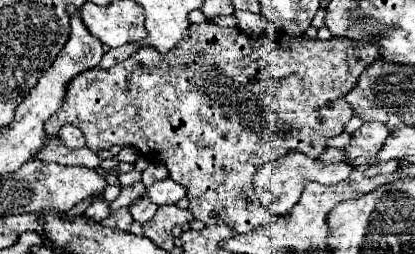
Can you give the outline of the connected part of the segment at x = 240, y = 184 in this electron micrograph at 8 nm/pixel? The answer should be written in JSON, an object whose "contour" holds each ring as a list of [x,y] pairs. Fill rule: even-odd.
{"contour":[[[214,22],[192,24],[190,26],[190,38],[182,40],[168,54],[160,54],[160,52],[156,52],[156,48],[142,46],[136,54],[132,54],[130,58],[126,58],[124,62],[120,62],[120,64],[116,64],[116,66],[112,66],[108,70],[90,68],[90,70],[80,72],[78,76],[74,76],[70,80],[70,86],[68,86],[66,100],[64,100],[62,108],[56,112],[56,116],[50,116],[50,120],[46,122],[46,132],[56,134],[60,130],[60,126],[64,126],[68,122],[68,124],[78,126],[84,132],[86,146],[92,152],[108,150],[114,144],[118,144],[118,146],[134,146],[144,160],[156,162],[156,164],[164,164],[168,168],[170,178],[186,188],[186,196],[190,200],[190,208],[188,210],[194,214],[196,220],[204,222],[206,226],[226,224],[234,232],[252,232],[254,228],[270,224],[276,218],[270,210],[264,208],[264,204],[254,194],[252,178],[258,172],[258,168],[262,168],[262,164],[266,164],[266,162],[274,162],[274,160],[282,158],[286,152],[302,152],[302,154],[308,154],[310,158],[318,158],[320,152],[326,148],[328,138],[338,136],[342,132],[344,124],[352,118],[352,110],[346,104],[344,96],[356,86],[358,76],[362,74],[362,70],[368,64],[372,64],[376,58],[378,58],[378,46],[376,44],[354,42],[350,38],[318,40],[318,38],[308,38],[308,36],[292,38],[292,36],[284,36],[284,34],[276,34],[276,36],[268,34],[268,38],[258,38],[258,36],[246,36],[238,28],[222,28],[222,26],[214,24]]]}

